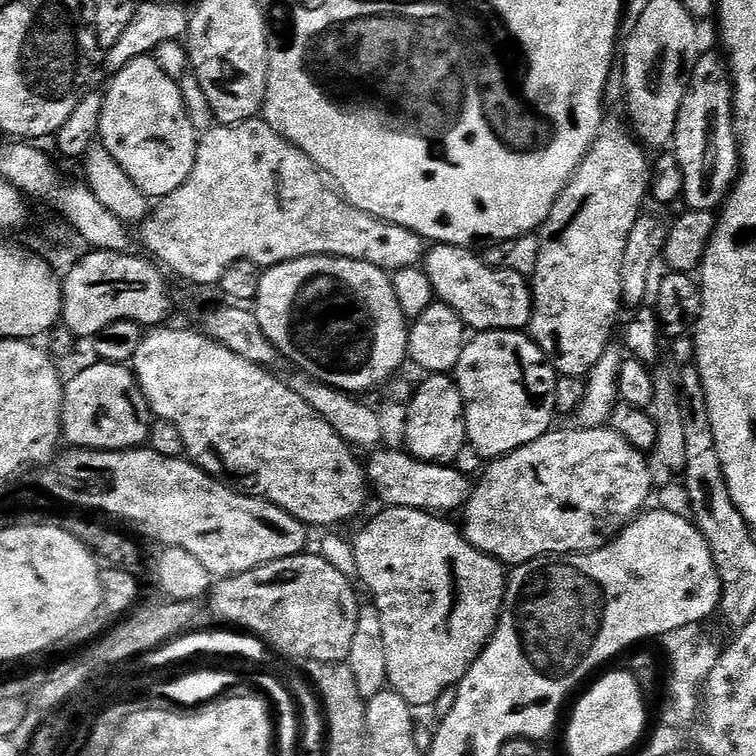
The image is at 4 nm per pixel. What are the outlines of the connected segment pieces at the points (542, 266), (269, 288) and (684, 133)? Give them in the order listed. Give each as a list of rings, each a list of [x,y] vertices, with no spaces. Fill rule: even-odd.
[[[601,131],[600,137],[592,144],[592,148],[586,154],[586,158],[580,164],[580,169],[576,171],[562,195],[554,202],[551,214],[542,225],[540,237],[540,254],[538,256],[538,266],[534,273],[534,323],[530,328],[530,335],[536,341],[537,346],[541,348],[548,359],[556,367],[557,373],[563,376],[587,377],[589,372],[594,370],[594,366],[598,366],[598,362],[602,358],[602,354],[613,343],[612,327],[616,324],[616,315],[620,312],[620,303],[624,300],[624,280],[626,281],[626,261],[624,255],[628,246],[630,232],[634,230],[637,218],[640,217],[642,209],[645,207],[644,199],[649,199],[650,185],[653,182],[654,172],[650,167],[650,160],[644,157],[645,149],[641,147],[635,135],[628,132],[608,132]]]
[[[307,256],[276,264],[264,272],[254,311],[266,338],[270,338],[281,357],[289,356],[300,367],[297,369],[343,392],[364,394],[360,392],[372,392],[384,383],[385,387],[410,356],[410,321],[399,305],[392,277],[378,266],[370,266],[370,262],[337,256]]]
[[[701,55],[677,118],[674,153],[685,176],[682,200],[694,212],[719,209],[742,168],[742,149],[734,127],[734,80],[725,57],[721,56]]]

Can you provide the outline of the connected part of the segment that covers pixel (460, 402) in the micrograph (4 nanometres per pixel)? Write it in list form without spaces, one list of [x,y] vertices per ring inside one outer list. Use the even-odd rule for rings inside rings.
[[[432,374],[421,388],[417,387],[407,401],[408,421],[404,424],[407,451],[428,464],[451,465],[468,444],[468,422],[464,398],[455,379],[448,374]]]

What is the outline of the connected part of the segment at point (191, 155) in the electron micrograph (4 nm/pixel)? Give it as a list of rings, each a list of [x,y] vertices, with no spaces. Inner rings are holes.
[[[155,55],[134,58],[121,72],[111,77],[112,85],[104,92],[102,122],[99,139],[129,180],[133,180],[149,198],[163,198],[174,194],[190,178],[196,162],[198,133],[190,122],[177,81],[167,76],[166,70],[156,61]]]

